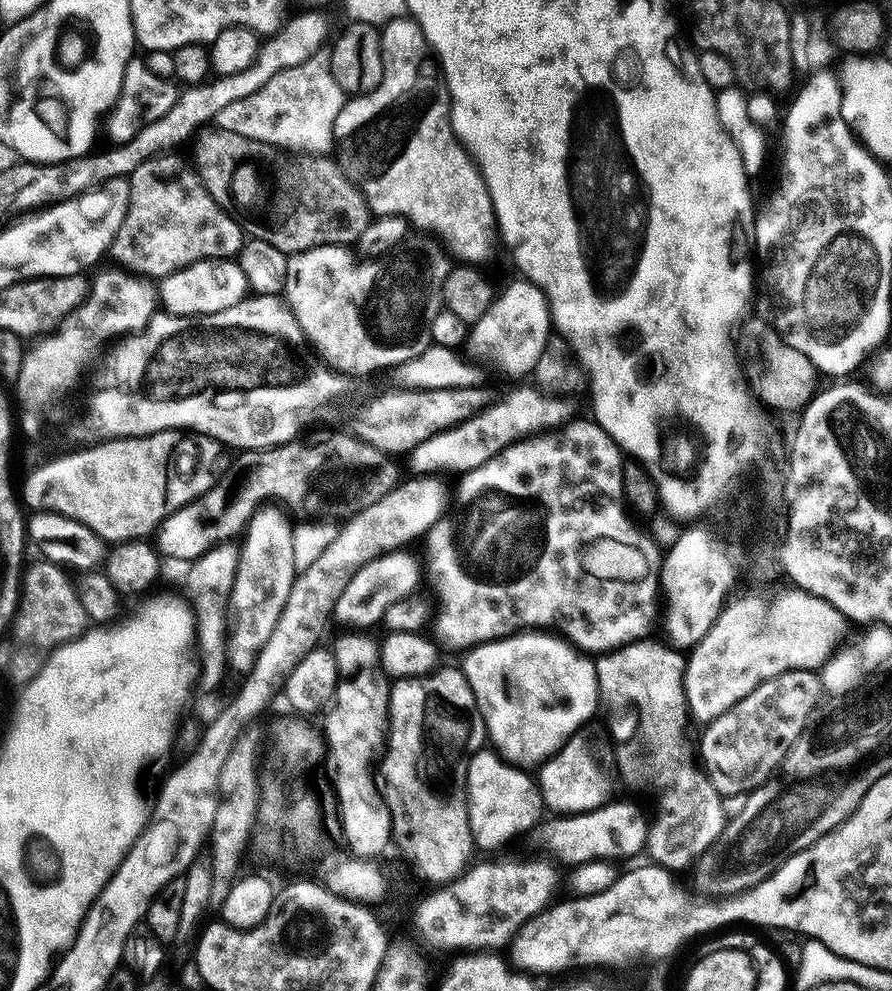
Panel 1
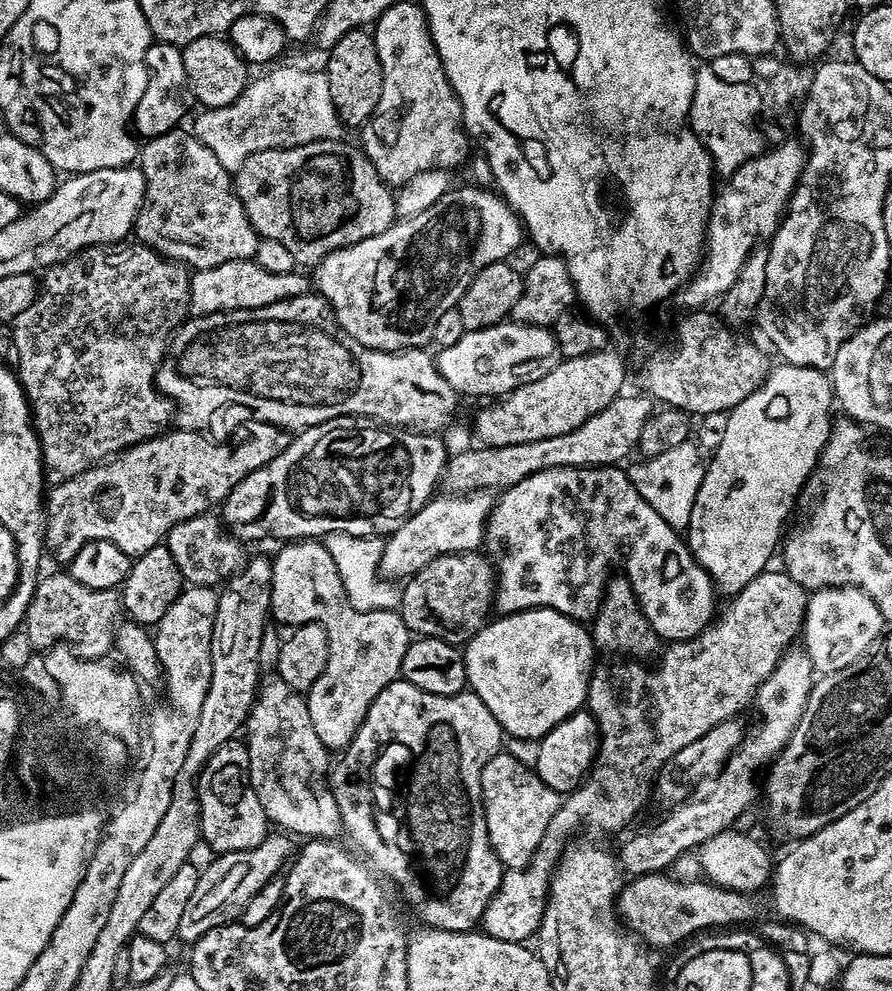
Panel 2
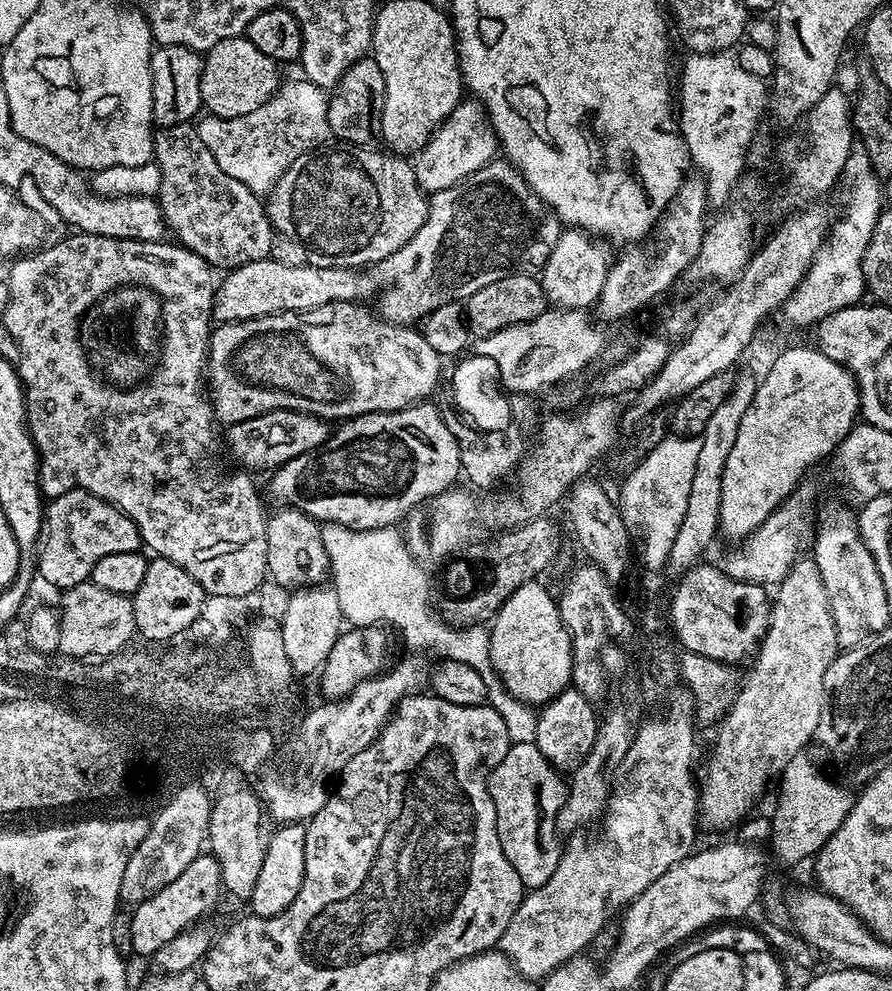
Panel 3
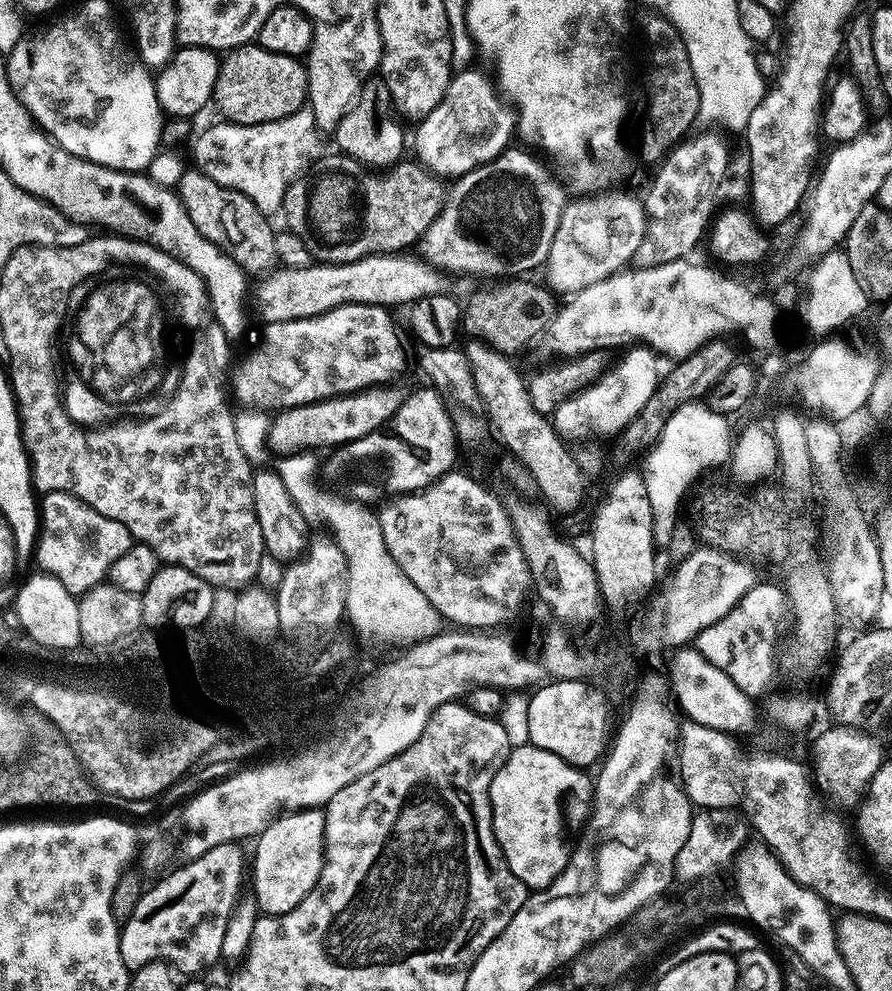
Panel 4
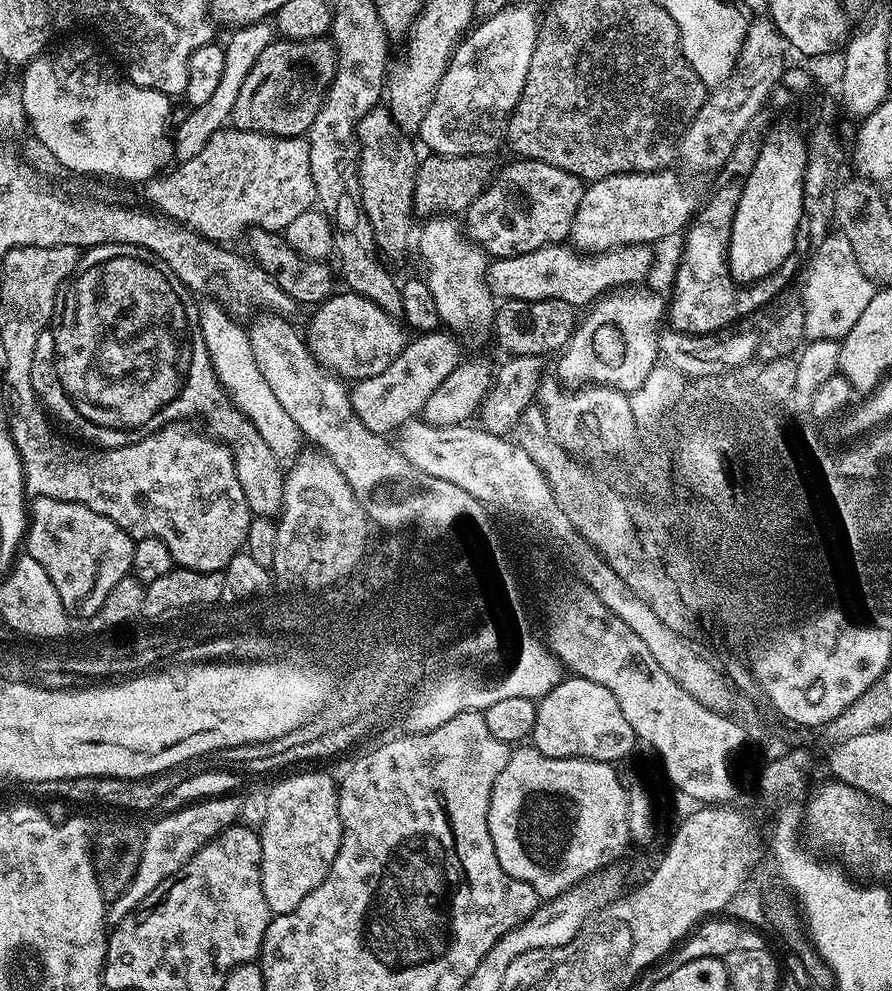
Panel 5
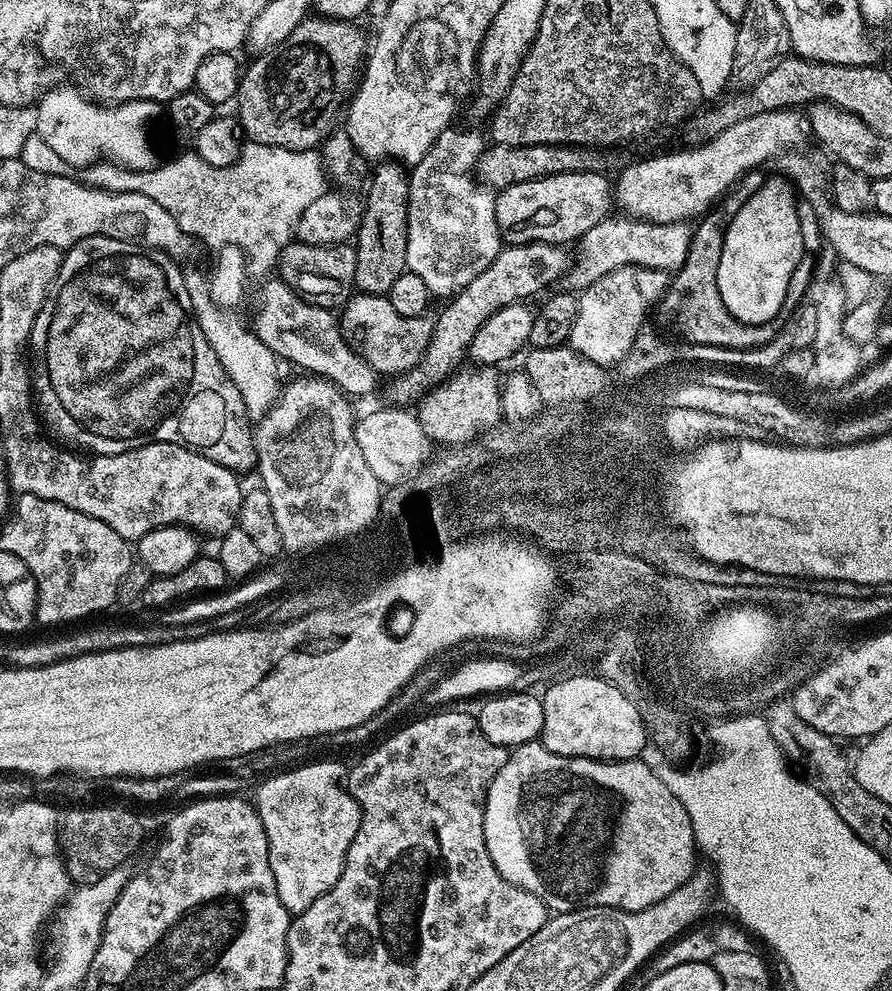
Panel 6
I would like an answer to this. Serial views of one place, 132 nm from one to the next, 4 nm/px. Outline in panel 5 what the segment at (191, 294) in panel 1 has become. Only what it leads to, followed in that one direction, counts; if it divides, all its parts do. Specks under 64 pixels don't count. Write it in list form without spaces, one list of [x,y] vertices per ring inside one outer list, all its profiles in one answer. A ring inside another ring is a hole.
[[[564,242],[547,244],[526,254],[493,259],[488,266],[488,285],[493,296],[504,300],[557,300],[580,310],[613,290],[643,285],[647,281],[644,279],[652,272],[652,251],[653,249],[647,244],[628,244],[624,248],[611,248],[605,252],[585,254]]]

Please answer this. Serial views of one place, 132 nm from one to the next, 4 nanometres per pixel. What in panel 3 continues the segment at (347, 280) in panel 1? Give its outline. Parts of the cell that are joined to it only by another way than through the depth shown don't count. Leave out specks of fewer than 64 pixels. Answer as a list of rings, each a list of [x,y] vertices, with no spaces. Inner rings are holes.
[[[494,158],[486,166],[482,166],[474,174],[470,174],[462,182],[458,182],[441,192],[431,193],[428,202],[428,213],[422,222],[422,226],[418,226],[414,236],[404,246],[394,250],[394,254],[390,254],[390,258],[381,260],[378,265],[380,276],[384,279],[384,293],[380,296],[380,308],[378,307],[379,315],[392,324],[412,326],[423,321],[424,317],[436,310],[438,306],[467,301],[469,296],[472,296],[478,290],[482,290],[482,286],[490,286],[490,282],[498,282],[502,278],[514,275],[516,272],[532,274],[543,268],[548,261],[550,240],[547,240],[547,230],[540,225],[540,212],[542,213],[542,202],[536,197],[536,192],[530,190],[530,186],[522,178],[520,171],[503,158]]]

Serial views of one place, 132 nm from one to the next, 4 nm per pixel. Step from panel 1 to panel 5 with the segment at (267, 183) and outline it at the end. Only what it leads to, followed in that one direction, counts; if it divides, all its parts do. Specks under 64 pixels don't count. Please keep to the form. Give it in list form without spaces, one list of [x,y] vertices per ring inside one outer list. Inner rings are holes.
[[[428,154],[421,159],[420,168],[416,171],[414,186],[415,215],[420,218],[431,218],[437,214],[464,214],[468,207],[483,194],[492,182],[494,175],[492,156],[438,156]]]

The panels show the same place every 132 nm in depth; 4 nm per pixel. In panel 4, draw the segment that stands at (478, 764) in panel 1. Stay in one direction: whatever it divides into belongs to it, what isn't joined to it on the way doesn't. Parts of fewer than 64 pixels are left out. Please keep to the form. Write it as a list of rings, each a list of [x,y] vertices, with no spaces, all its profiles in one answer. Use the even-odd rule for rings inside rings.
[[[530,743],[513,747],[498,774],[494,774],[494,782],[488,791],[492,803],[492,829],[510,870],[529,890],[552,885],[572,857],[574,848],[568,845],[568,820],[572,824],[578,823],[594,796],[593,781],[584,776],[587,775],[581,769],[573,768],[558,758],[558,754],[550,754],[550,750],[542,750]]]

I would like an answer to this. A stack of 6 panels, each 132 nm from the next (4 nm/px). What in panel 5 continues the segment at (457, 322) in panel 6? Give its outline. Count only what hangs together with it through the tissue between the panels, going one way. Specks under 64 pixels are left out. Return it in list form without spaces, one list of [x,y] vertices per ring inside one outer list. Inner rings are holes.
[[[448,330],[413,335],[405,343],[402,354],[398,354],[398,358],[394,358],[382,374],[374,374],[374,378],[358,380],[351,385],[352,405],[358,418],[362,418],[362,423],[366,425],[366,430],[388,436],[423,413],[430,394],[446,382],[450,370],[458,367],[462,359],[460,344],[452,336],[455,335]]]

